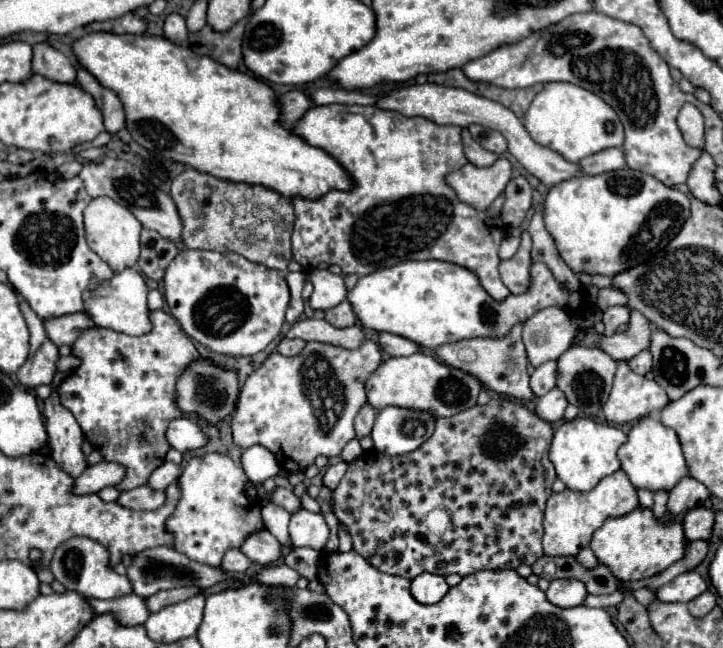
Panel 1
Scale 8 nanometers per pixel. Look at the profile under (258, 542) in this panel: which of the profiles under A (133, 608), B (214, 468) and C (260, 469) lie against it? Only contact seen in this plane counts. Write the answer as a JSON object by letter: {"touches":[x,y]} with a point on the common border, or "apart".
{"A":"apart","B":{"touches":[248,535]},"C":"apart"}

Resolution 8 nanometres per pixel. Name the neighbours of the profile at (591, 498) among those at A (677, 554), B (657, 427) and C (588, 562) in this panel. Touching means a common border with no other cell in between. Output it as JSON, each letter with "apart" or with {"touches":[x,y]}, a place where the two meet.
{"A":{"touches":[606,519]},"B":{"touches":[628,478]},"C":{"touches":[581,549]}}

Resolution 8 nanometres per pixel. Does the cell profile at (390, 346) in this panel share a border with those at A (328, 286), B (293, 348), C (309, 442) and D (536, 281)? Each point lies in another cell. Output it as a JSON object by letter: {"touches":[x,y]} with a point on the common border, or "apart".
{"A":"apart","B":"apart","C":{"touches":[380,348]},"D":{"touches":[403,337]}}

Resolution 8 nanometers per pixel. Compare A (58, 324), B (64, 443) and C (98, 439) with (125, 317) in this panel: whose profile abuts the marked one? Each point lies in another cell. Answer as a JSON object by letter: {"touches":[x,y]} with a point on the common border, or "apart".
{"A":{"touches":[91,317]},"B":"apart","C":{"touches":[128,333]}}

